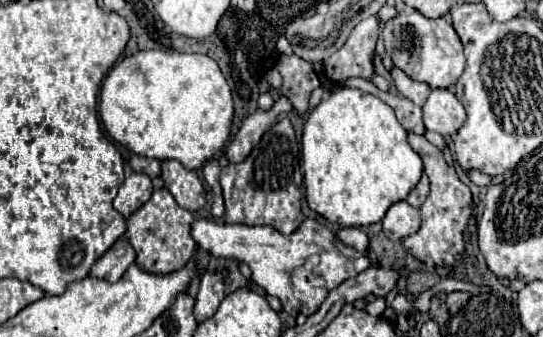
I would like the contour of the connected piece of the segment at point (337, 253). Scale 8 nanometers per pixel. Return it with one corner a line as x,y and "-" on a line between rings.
198,219
192,225
192,237
200,249
214,257
232,257
244,261
252,269
254,283
268,295
278,297
284,305
284,311
292,317
298,313
316,313
330,289
372,267
368,255
356,251
354,247
342,245
332,231
314,219
304,219
292,235
280,235
274,227
226,225
210,219

